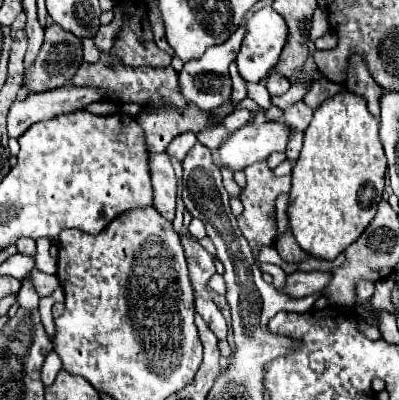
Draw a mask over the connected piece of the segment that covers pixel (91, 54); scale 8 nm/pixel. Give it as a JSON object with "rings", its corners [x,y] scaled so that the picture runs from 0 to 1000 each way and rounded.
{"rings":[[[211,95],[206,105],[211,105],[211,155],[216,160],[241,160],[246,145],[251,145],[251,130],[236,115],[236,100],[231,95]]]}

